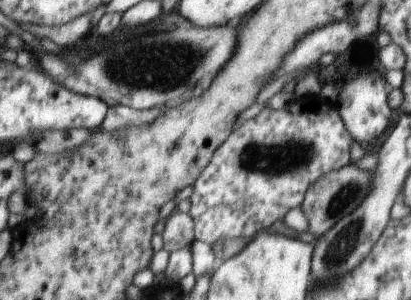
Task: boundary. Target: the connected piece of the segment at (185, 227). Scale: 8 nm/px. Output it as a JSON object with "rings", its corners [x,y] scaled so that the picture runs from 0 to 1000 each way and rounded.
{"rings":[[[423,703],[406,730],[401,770],[397,770],[399,827],[416,843],[436,837],[470,810],[470,730],[457,710]]]}

